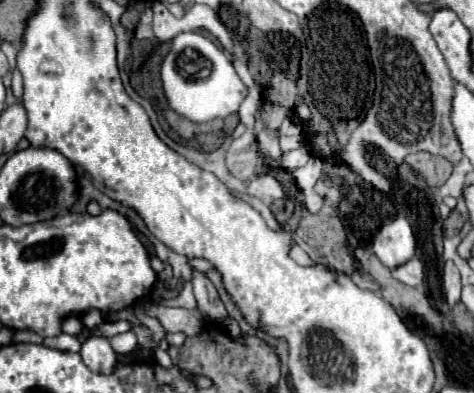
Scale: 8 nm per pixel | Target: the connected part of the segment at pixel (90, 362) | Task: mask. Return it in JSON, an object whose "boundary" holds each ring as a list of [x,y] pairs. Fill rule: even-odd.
{"boundary":[[[88,335],[82,343],[80,355],[88,369],[92,369],[94,373],[112,373],[112,369],[118,363],[118,357],[106,337]]]}

